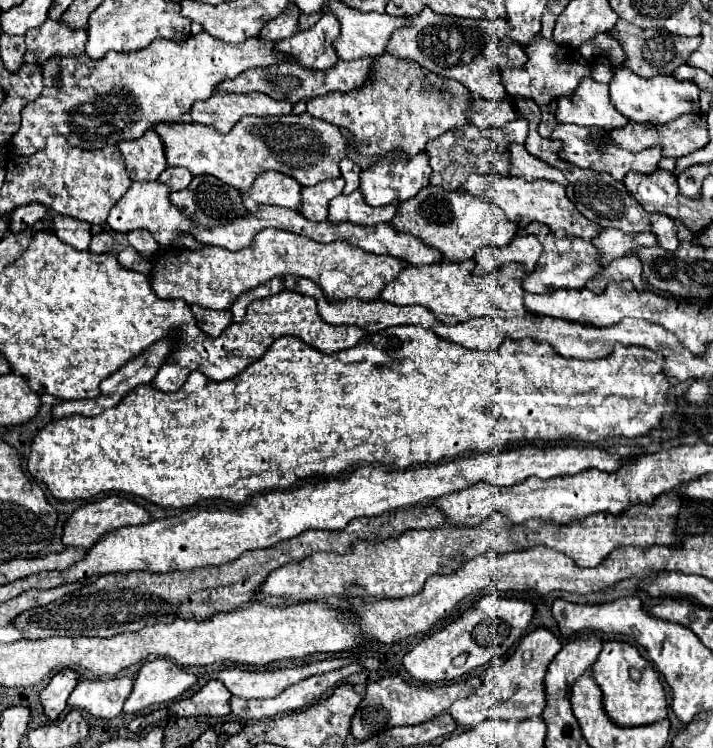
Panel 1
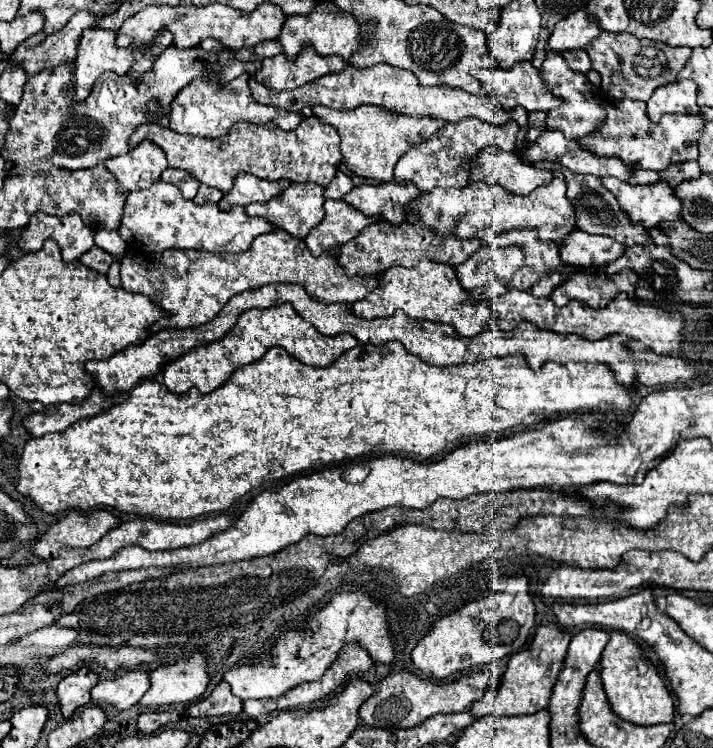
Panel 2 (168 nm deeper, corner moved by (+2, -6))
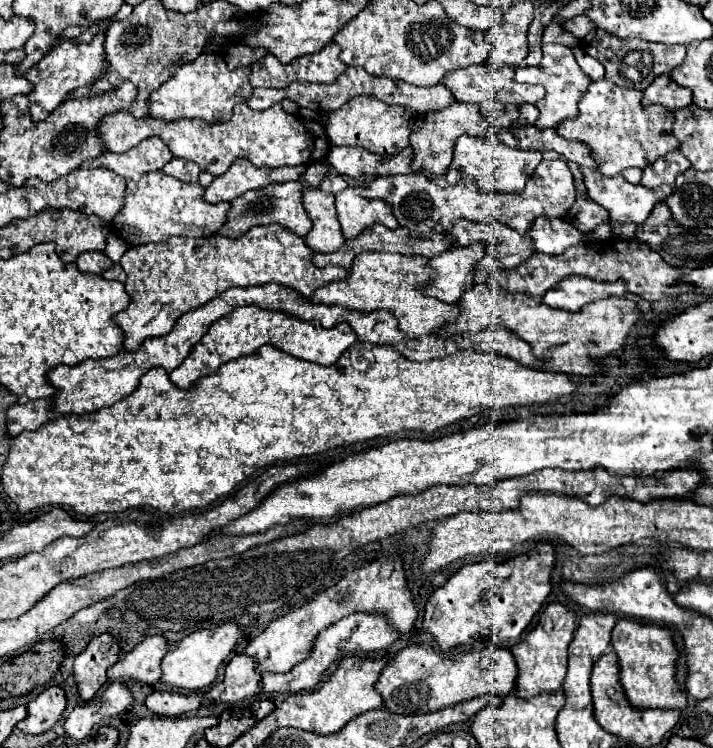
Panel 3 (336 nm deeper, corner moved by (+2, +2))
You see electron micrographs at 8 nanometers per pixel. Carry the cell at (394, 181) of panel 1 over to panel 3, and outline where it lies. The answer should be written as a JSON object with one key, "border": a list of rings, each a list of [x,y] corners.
{"border":[[[349,186],[335,196],[337,216],[345,238],[353,238],[373,224],[383,224],[391,230],[399,226],[393,216],[393,208],[389,208],[385,200],[363,198],[361,196],[363,190],[365,190],[363,186],[353,186],[353,188]]]}

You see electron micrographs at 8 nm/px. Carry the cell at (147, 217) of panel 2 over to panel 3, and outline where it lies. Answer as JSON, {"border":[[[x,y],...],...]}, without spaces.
{"border":[[[161,170],[149,172],[135,182],[129,180],[125,206],[113,220],[115,230],[129,246],[165,242],[171,236],[211,236],[225,224],[231,204],[209,204],[205,202],[203,192],[201,184],[181,184],[177,178],[165,176]]]}

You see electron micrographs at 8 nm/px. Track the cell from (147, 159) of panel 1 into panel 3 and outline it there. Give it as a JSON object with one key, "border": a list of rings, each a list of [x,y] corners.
{"border":[[[145,138],[141,144],[137,144],[135,148],[123,152],[123,154],[113,154],[113,152],[105,152],[95,160],[85,162],[85,168],[109,168],[115,174],[123,176],[125,180],[137,180],[147,172],[153,170],[161,170],[169,160],[173,158],[171,150],[167,148],[167,144],[157,138]]]}

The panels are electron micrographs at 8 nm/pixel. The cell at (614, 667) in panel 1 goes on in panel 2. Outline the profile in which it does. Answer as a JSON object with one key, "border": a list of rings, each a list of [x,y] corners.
{"border":[[[617,630],[611,632],[611,638],[609,638],[609,642],[603,650],[603,658],[601,658],[601,680],[603,680],[609,704],[619,718],[629,720],[633,724],[653,726],[653,724],[671,722],[675,716],[673,696],[669,694],[663,678],[659,676],[659,670],[655,666],[651,666],[647,670],[647,674],[639,674],[637,664],[635,664],[637,652],[641,652],[641,648],[635,638],[629,638]]]}

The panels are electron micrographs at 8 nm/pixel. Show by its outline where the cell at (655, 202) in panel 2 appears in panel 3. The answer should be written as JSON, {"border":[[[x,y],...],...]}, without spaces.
{"border":[[[581,168],[583,172],[583,182],[587,186],[587,194],[591,200],[595,200],[597,204],[601,204],[603,208],[609,210],[611,220],[615,222],[635,222],[635,224],[643,224],[645,218],[649,216],[649,212],[655,208],[657,202],[665,202],[669,198],[669,194],[673,192],[667,184],[659,186],[659,188],[645,188],[641,184],[631,184],[627,182],[623,176],[601,176],[597,170],[589,170],[589,168]]]}

